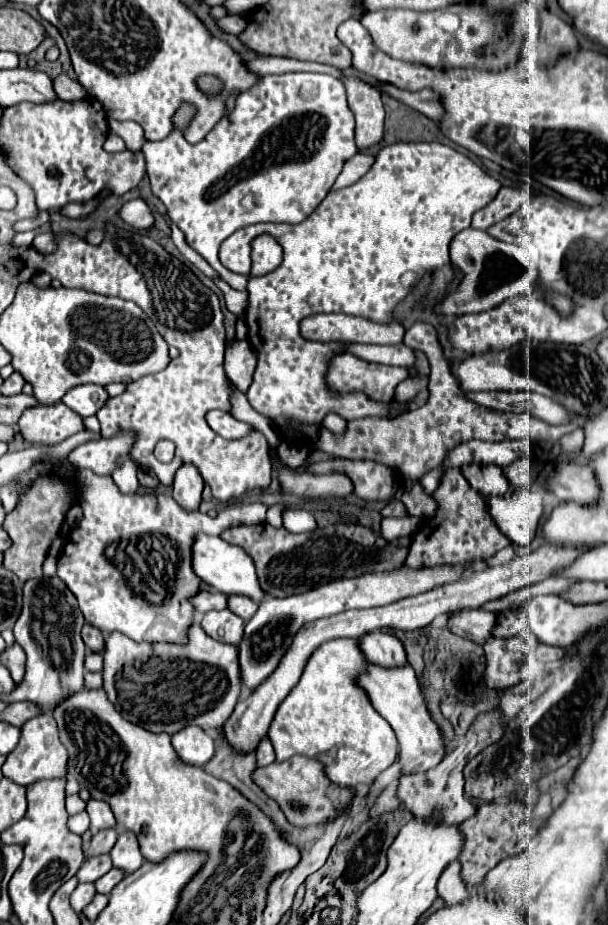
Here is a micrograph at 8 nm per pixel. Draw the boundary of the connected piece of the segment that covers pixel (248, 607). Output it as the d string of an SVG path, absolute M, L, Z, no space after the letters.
M230 596L230 598L228 598L228 608L230 608L236 616L244 618L244 622L248 622L248 620L256 614L258 604L252 602L250 598L244 598L244 596Z

